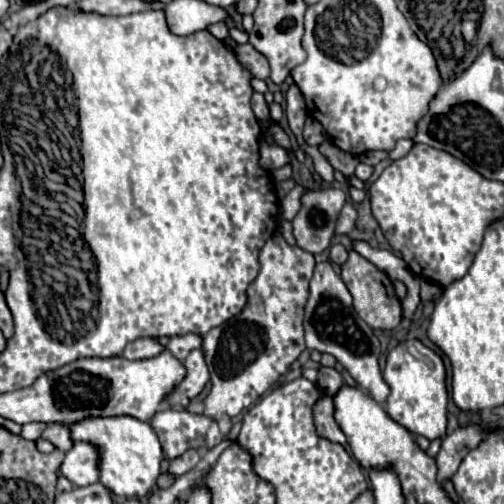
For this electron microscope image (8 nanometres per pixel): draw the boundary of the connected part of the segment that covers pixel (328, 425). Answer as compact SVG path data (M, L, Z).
M324 395L314 409L314 421L318 427L318 433L330 441L342 443L346 445L346 435L342 433L342 429L338 427L336 419L334 419L334 401L330 395Z

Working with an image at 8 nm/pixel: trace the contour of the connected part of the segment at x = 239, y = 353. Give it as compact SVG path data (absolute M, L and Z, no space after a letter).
M280 233L266 241L260 251L260 273L248 287L248 303L244 311L204 335L202 349L212 381L212 391L204 403L204 415L214 419L224 417L224 413L236 417L274 387L280 375L284 375L300 357L306 349L302 321L312 271L312 253L300 247L290 247Z

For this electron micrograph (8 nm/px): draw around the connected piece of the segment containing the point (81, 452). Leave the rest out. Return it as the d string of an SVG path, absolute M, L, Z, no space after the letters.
M76 441L74 447L66 453L60 473L68 477L76 487L84 487L98 481L100 477L98 465L100 465L98 447L86 441Z

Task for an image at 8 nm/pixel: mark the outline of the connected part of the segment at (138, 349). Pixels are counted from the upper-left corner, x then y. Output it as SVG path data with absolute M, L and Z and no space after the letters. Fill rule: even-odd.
M136 339L126 345L124 357L126 359L150 359L164 351L164 345L160 345L156 339Z

